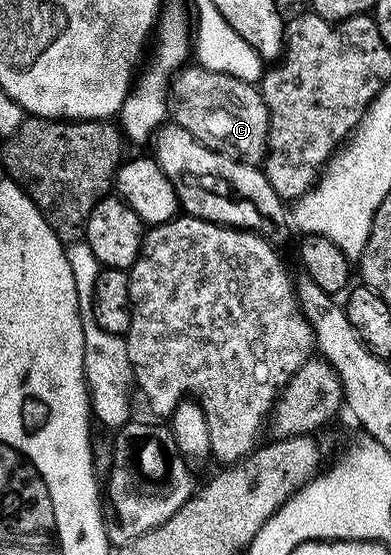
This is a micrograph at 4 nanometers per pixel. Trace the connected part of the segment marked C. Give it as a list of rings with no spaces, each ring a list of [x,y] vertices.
[[[199,67],[181,69],[173,77],[170,86],[170,117],[175,124],[190,131],[190,135],[194,135],[194,139],[198,139],[203,145],[225,153],[236,161],[259,166],[268,151],[268,108],[264,96],[253,82],[234,79],[234,75],[222,75],[218,71]]]

